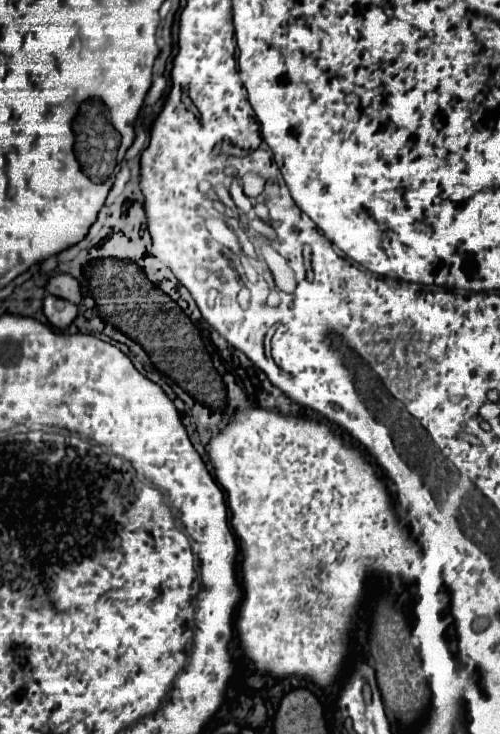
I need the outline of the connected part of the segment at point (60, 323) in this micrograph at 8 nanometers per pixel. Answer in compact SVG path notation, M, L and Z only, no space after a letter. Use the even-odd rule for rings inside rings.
M45 296L43 312L45 312L47 320L49 320L55 328L63 330L63 328L67 328L67 326L75 320L75 316L77 316L77 306L71 304L71 302L67 302L67 300L55 298L55 296Z

